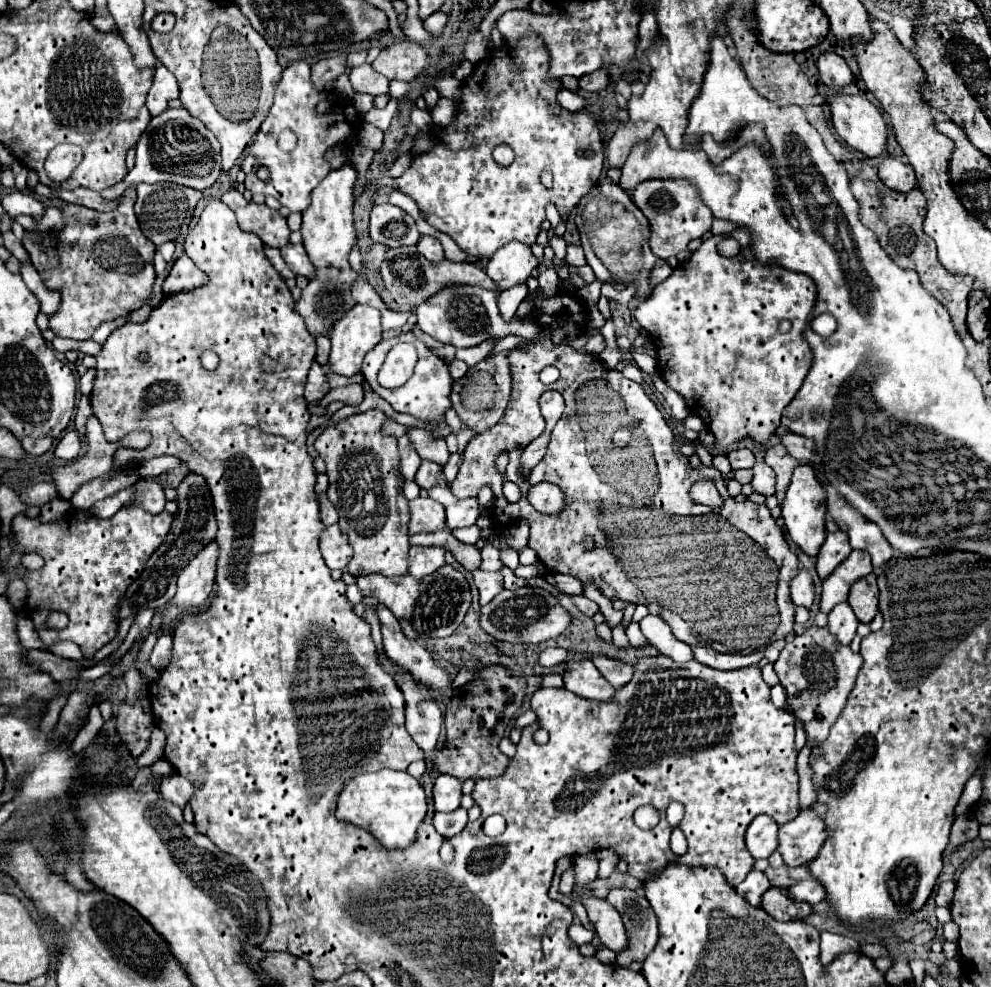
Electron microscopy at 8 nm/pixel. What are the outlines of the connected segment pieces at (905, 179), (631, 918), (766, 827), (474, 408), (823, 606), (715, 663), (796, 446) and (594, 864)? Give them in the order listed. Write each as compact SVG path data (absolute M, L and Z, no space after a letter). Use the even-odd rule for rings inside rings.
M884 157L882 165L878 167L878 177L894 191L910 191L916 187L914 169L898 157Z
M624 887L610 889L606 901L622 915L630 939L628 951L618 955L618 965L626 967L632 961L642 961L658 939L658 925L650 903L644 897L638 897L636 891Z
M758 815L746 831L746 849L754 859L766 859L778 847L778 823L768 815Z
M506 353L494 355L494 357L486 357L484 361L480 361L478 365L470 367L468 373L462 379L456 379L452 385L452 407L456 411L456 415L460 417L460 421L472 429L476 435L484 433L486 429L490 429L494 423L498 423L498 419L502 417L508 399L510 399L510 367L506 361Z
M852 551L838 567L836 571L830 573L830 577L824 579L824 589L822 589L822 599L820 599L820 611L830 613L834 605L842 603L848 599L850 585L868 575L872 571L870 565L870 555L866 551Z
M694 645L692 647L692 655L696 661L712 667L712 669L720 669L720 671L732 671L732 669L742 669L742 667L750 667L750 665L756 665L764 655L758 651L758 653L752 653L752 655L724 655L724 653L718 653L710 647L702 647L702 645Z
M784 433L780 435L780 443L788 449L788 453L792 457L796 457L800 463L806 463L806 459L814 457L812 455L812 449L814 449L814 441L812 439L806 439L806 437L800 437L796 433Z
M586 853L580 855L580 861L576 861L574 865L574 879L578 887L584 887L588 883L592 883L596 879L598 873L598 859L594 853Z

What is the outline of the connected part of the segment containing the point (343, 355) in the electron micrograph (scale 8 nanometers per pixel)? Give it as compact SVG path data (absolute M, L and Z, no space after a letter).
M354 305L350 311L338 319L332 329L328 331L328 337L332 341L332 351L330 351L330 367L338 375L356 375L362 367L364 355L378 345L382 339L382 329L380 329L380 313L378 309L370 305Z

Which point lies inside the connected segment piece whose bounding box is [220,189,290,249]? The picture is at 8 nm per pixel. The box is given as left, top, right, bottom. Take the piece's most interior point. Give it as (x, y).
(270, 226)

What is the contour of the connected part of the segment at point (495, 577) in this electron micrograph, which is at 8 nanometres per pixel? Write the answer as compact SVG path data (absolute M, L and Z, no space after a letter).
M476 569L472 575L474 575L474 583L476 583L478 591L480 591L480 605L490 603L504 589L502 573L500 571Z

